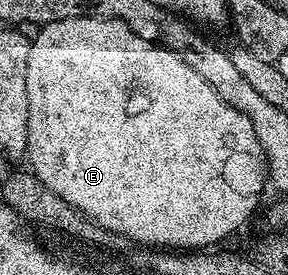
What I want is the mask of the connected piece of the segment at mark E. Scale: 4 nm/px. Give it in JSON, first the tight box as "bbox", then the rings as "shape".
{"bbox":[26,16,266,250],"shape":[[[79,16],[66,18],[58,22],[50,22],[39,29],[40,32],[30,40],[30,58],[26,58],[26,94],[28,95],[28,151],[27,167],[33,176],[43,184],[50,186],[58,198],[70,202],[82,214],[86,214],[98,226],[106,226],[106,230],[114,230],[128,237],[129,241],[140,246],[151,246],[156,250],[208,250],[220,246],[231,232],[236,232],[256,212],[260,199],[264,196],[266,186],[266,161],[264,151],[252,129],[250,118],[242,114],[234,106],[230,106],[174,50],[164,48],[161,44],[146,42],[146,38],[138,38],[130,26],[121,20],[108,20],[105,16]]]}

